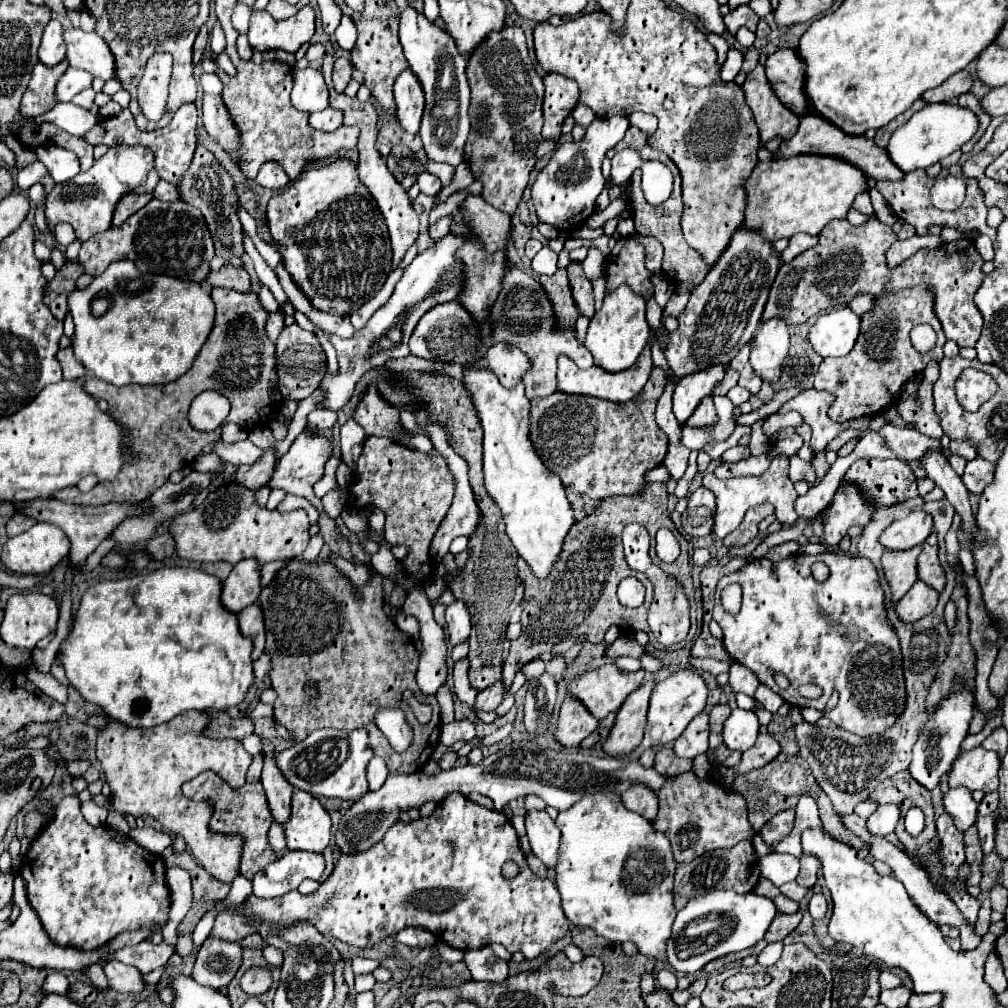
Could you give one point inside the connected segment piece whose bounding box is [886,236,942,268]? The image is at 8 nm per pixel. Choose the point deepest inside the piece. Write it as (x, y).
(901, 249)

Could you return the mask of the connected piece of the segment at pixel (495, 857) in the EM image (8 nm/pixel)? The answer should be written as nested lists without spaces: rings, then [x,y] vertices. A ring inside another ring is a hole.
[[[458,792],[442,800],[428,818],[420,818],[410,824],[404,824],[402,820],[396,822],[386,832],[384,840],[370,850],[354,856],[340,856],[334,872],[320,884],[320,890],[310,896],[302,896],[298,890],[270,900],[250,896],[240,908],[224,908],[214,922],[212,936],[238,942],[242,936],[256,932],[258,928],[242,922],[246,914],[256,920],[272,920],[282,924],[308,920],[324,936],[334,936],[350,946],[374,946],[398,934],[402,928],[420,926],[458,950],[476,950],[488,944],[502,944],[508,952],[522,952],[526,960],[534,960],[544,954],[570,930],[570,922],[560,908],[556,882],[552,878],[542,880],[528,868],[518,836],[508,818],[502,812],[474,804]],[[506,860],[514,860],[520,868],[514,878],[502,876],[502,866]]]

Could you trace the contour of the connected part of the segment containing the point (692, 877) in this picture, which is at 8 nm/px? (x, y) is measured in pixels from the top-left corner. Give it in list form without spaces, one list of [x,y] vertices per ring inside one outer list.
[[[742,840],[734,848],[728,848],[728,850],[712,850],[712,852],[702,854],[698,860],[676,866],[674,908],[682,910],[690,898],[702,896],[702,894],[718,890],[718,888],[728,888],[728,890],[736,890],[740,894],[748,894],[750,890],[754,890],[758,880],[760,880],[758,856],[756,856],[750,840]]]

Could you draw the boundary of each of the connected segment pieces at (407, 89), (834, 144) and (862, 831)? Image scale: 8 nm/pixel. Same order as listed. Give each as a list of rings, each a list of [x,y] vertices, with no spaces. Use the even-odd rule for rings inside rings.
[[[410,68],[398,76],[394,84],[394,100],[396,100],[396,118],[400,128],[406,134],[416,134],[424,112],[424,92],[416,76],[410,72]]]
[[[808,114],[806,118],[800,120],[800,128],[798,132],[790,138],[784,140],[778,150],[774,152],[774,158],[790,158],[790,156],[798,156],[798,154],[818,154],[818,156],[838,156],[840,160],[846,160],[850,164],[854,164],[856,168],[860,168],[866,176],[872,176],[876,180],[900,180],[904,174],[890,162],[890,156],[886,156],[886,150],[878,148],[874,144],[874,140],[868,140],[864,136],[848,136],[844,132],[840,132],[834,124],[822,120],[816,114]]]
[[[846,814],[846,816],[840,816],[840,820],[842,820],[842,824],[844,824],[848,830],[852,830],[856,836],[860,836],[862,840],[866,840],[866,842],[870,844],[870,854],[872,854],[874,858],[878,858],[878,860],[890,864],[890,868],[894,870],[894,876],[904,884],[904,888],[906,888],[906,892],[910,894],[912,902],[920,908],[920,912],[922,912],[926,918],[930,918],[930,920],[936,922],[936,924],[952,924],[952,926],[958,926],[958,930],[960,930],[960,940],[962,940],[962,952],[970,952],[970,950],[978,948],[978,944],[982,942],[982,936],[978,936],[978,934],[974,932],[974,926],[966,922],[966,918],[962,916],[962,912],[958,912],[956,904],[954,904],[944,892],[938,892],[938,890],[930,884],[930,878],[926,876],[926,872],[924,872],[922,868],[918,868],[918,866],[908,858],[908,854],[904,854],[902,850],[898,850],[898,848],[896,848],[894,844],[890,844],[886,838],[870,836],[870,834],[866,832],[866,820],[862,820],[860,816],[856,816],[856,814]]]

